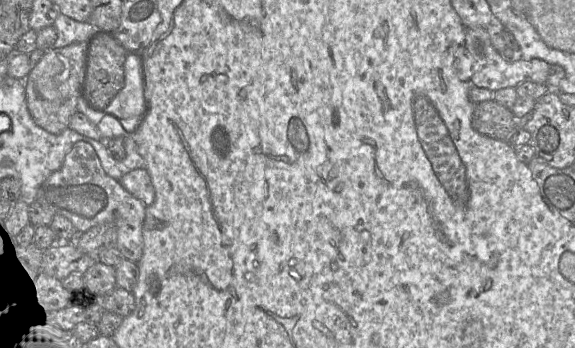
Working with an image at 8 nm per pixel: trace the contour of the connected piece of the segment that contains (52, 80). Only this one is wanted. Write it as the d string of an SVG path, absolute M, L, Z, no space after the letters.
M75 43L63 48L47 50L24 80L28 111L34 123L57 135L64 131L77 112L86 73L87 43Z

